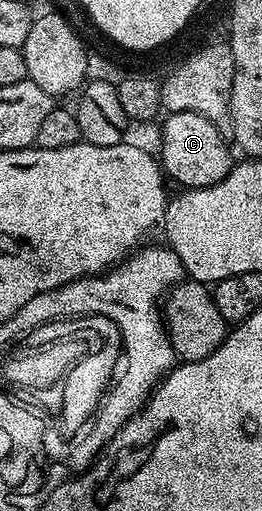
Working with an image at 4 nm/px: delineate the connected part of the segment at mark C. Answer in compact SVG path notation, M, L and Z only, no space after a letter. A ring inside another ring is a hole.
M180 111L170 113L167 118L162 125L162 153L160 152L160 164L165 176L173 184L175 181L182 185L178 187L183 190L207 189L220 183L236 164L236 157L230 154L231 146L227 138L222 137L218 128L204 119L204 115Z

